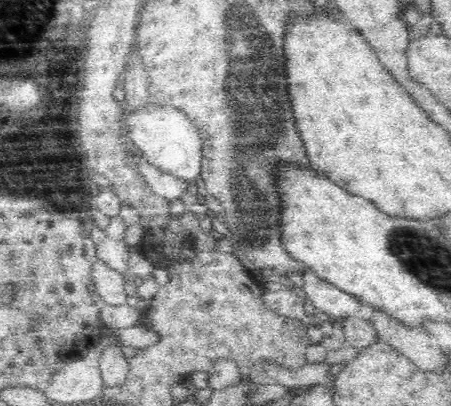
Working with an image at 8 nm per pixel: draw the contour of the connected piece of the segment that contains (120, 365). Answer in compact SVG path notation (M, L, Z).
M109 344L103 348L99 367L105 387L123 384L129 373L128 357L121 350L122 344Z

